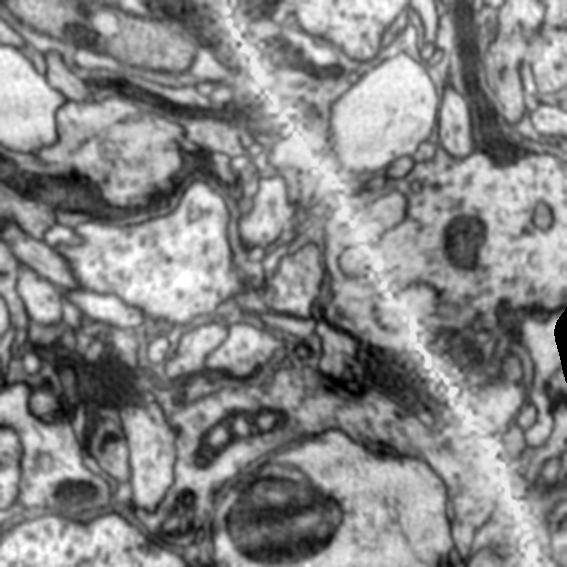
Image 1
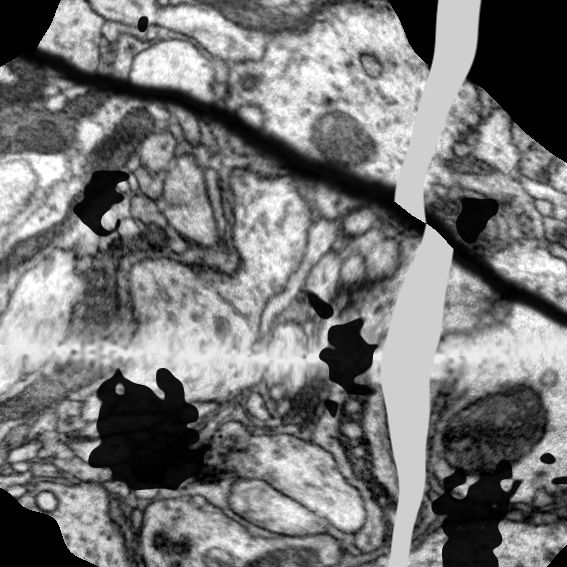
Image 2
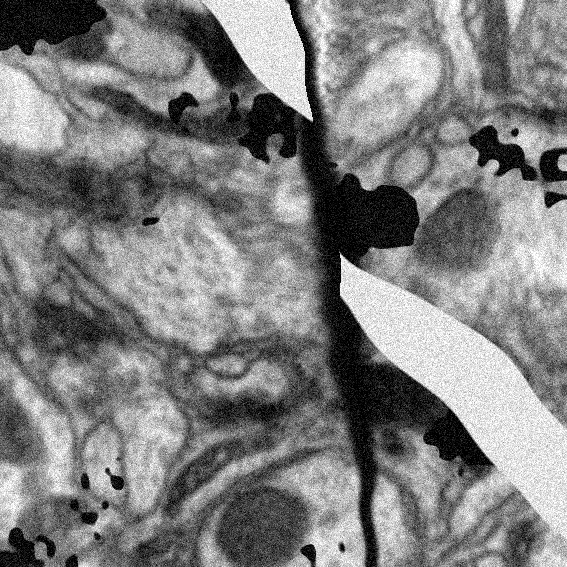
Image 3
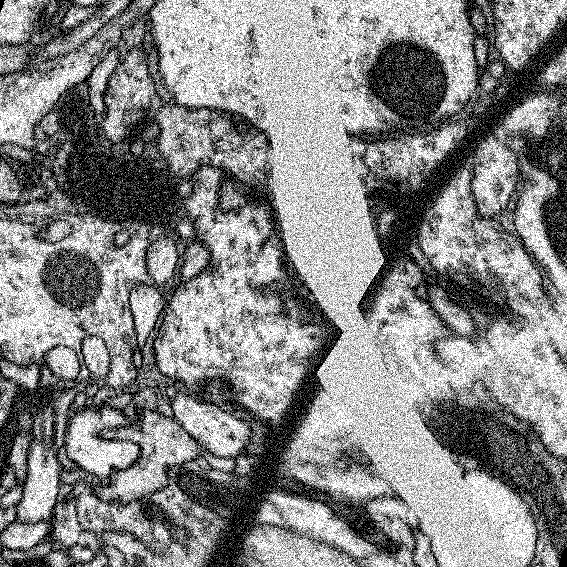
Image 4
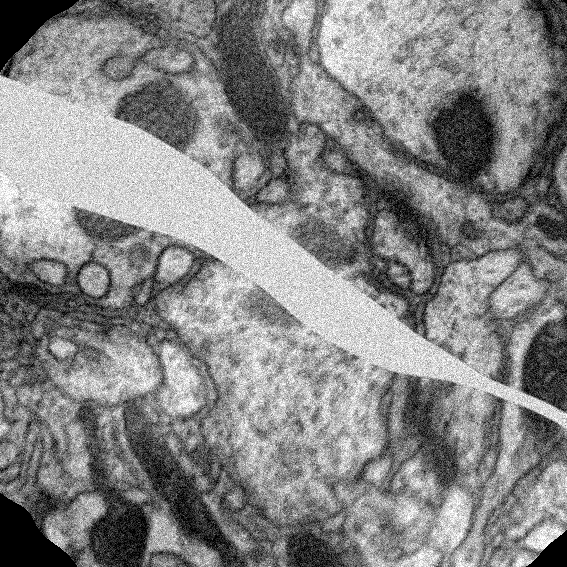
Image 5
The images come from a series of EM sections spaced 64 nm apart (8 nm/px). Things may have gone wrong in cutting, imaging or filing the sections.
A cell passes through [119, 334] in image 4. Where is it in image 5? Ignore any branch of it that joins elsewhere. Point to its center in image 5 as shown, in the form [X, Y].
[28, 204]

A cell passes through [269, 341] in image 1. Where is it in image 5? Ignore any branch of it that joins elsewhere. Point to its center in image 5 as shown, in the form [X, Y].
[397, 238]

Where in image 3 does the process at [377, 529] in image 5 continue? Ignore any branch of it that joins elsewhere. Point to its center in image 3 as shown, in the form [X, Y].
[24, 234]

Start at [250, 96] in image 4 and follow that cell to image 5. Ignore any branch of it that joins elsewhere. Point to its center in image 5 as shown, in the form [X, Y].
[451, 66]

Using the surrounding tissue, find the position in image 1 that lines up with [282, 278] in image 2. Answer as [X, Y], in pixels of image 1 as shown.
[277, 311]

